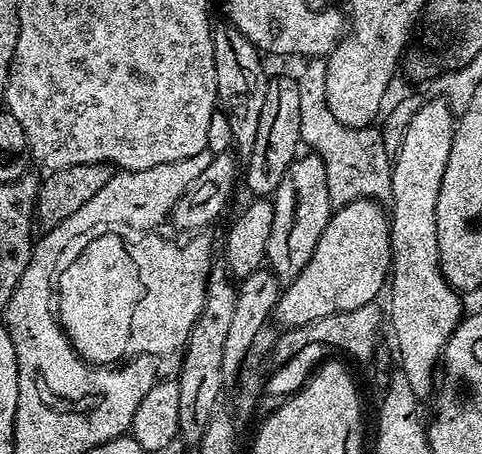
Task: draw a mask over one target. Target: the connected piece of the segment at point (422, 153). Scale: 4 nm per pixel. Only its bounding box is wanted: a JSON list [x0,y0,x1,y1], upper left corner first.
[389,99,465,399]

